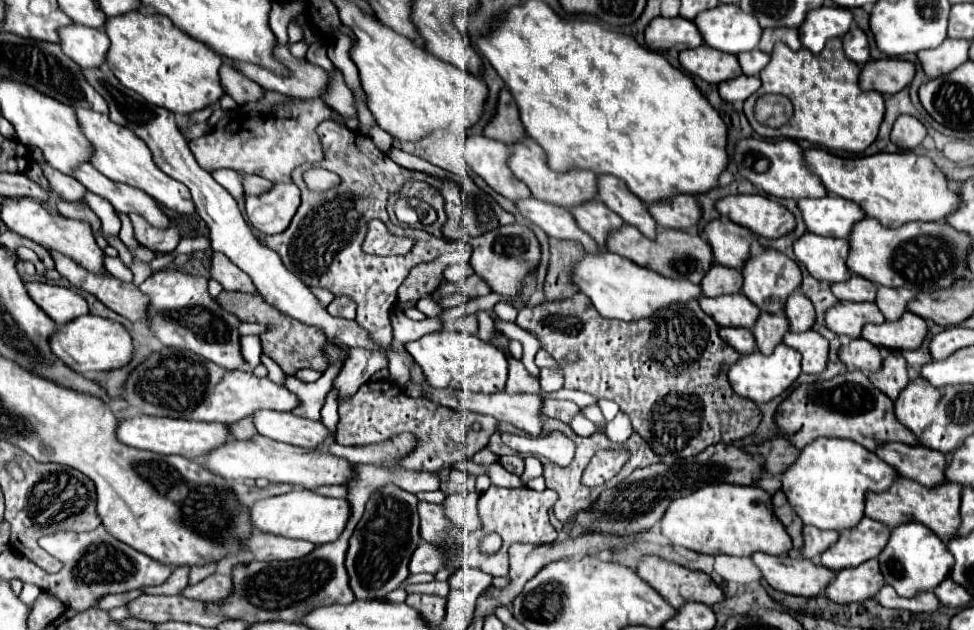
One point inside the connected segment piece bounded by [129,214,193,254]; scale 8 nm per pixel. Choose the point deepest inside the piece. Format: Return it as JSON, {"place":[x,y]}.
{"place":[163,241]}

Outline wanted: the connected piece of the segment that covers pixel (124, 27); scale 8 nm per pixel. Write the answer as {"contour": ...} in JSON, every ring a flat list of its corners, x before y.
{"contour":[[127,12,123,16,109,18,105,32,111,40,107,52,107,64,123,86,141,94,147,102,167,108,179,114,191,114,207,106,215,106,225,94,219,68,221,56,215,54,203,42,183,34,167,22,161,14]]}

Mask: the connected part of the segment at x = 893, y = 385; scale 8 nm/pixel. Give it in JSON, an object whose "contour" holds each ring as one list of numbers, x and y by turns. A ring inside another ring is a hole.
{"contour":[[889,354,883,362,883,368,875,374,869,374,871,384,889,394,891,400,899,396,899,392,909,384,907,376,907,362,901,354]]}

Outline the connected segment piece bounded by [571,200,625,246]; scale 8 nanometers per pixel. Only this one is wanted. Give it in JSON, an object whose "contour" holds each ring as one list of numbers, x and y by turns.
{"contour":[[593,200,587,204,575,206,571,210,571,214,575,216,579,228,585,230,599,246,605,246,609,234,613,230,619,230,625,224,621,220,621,216,611,212,601,200]]}

